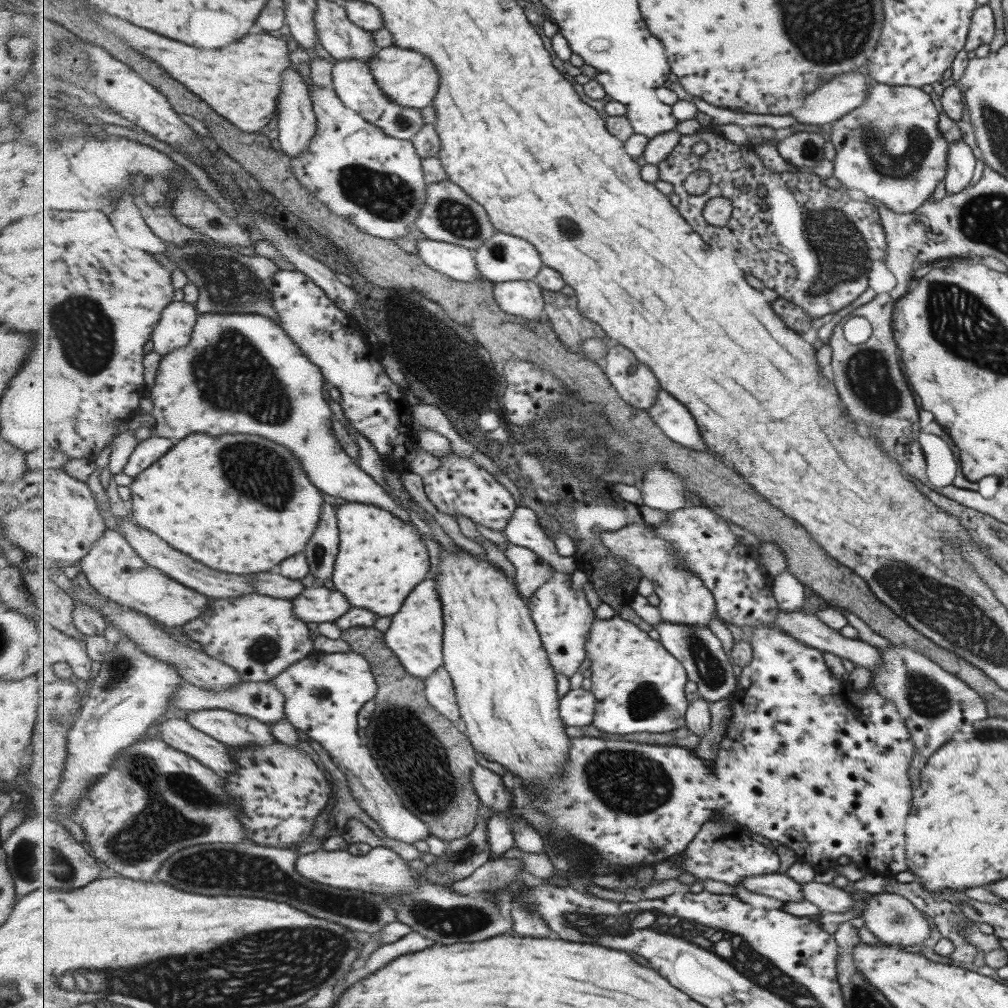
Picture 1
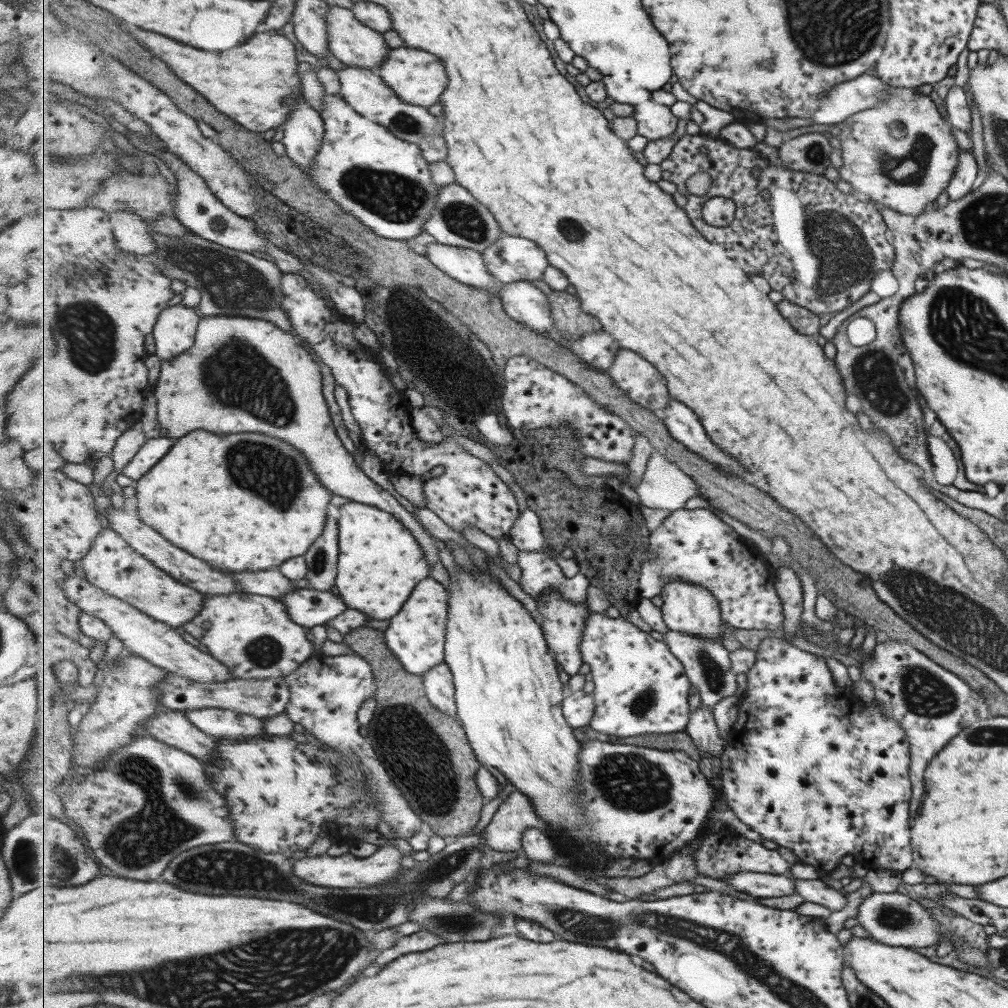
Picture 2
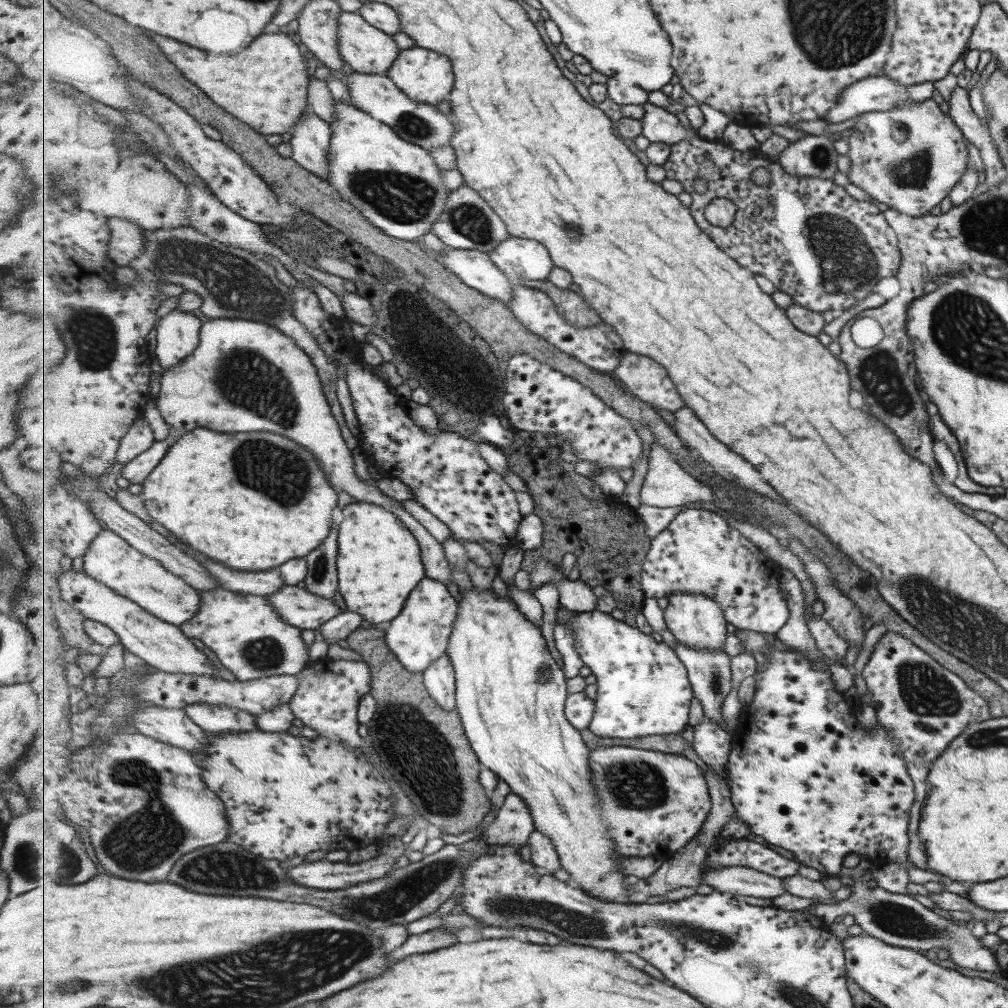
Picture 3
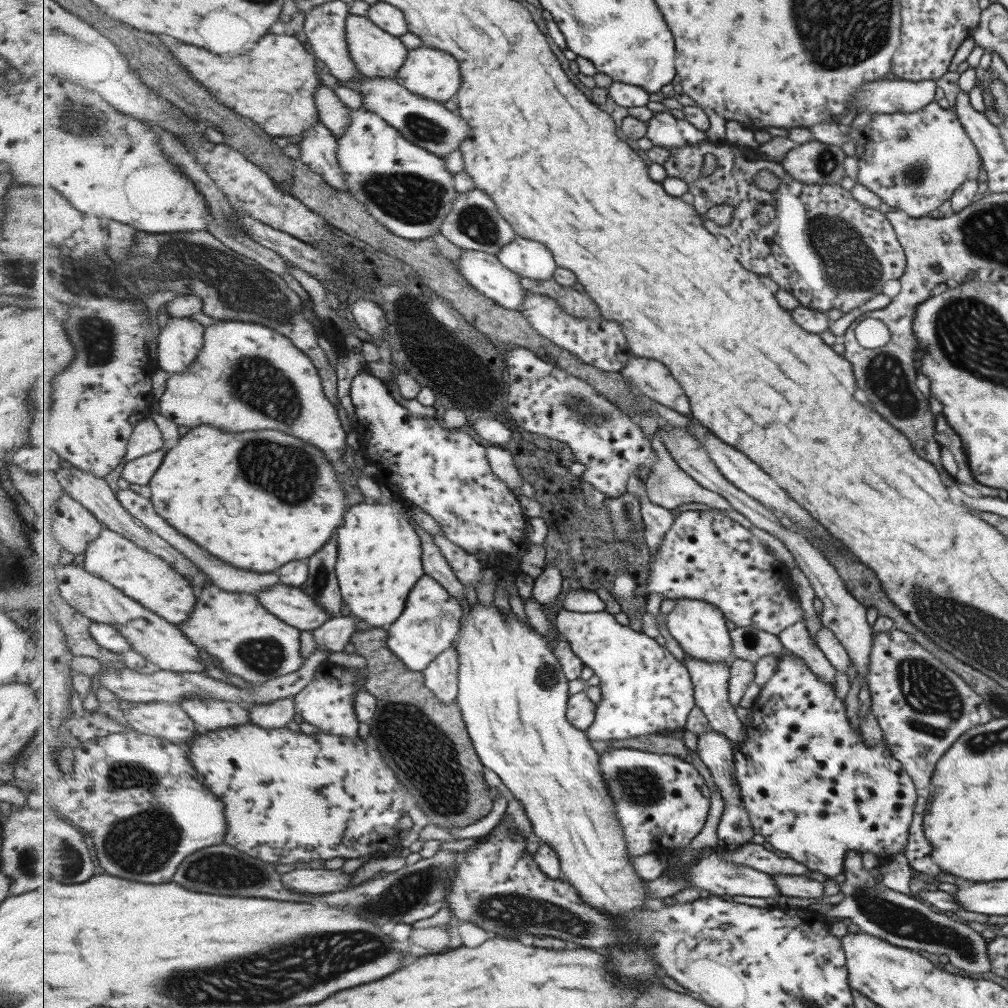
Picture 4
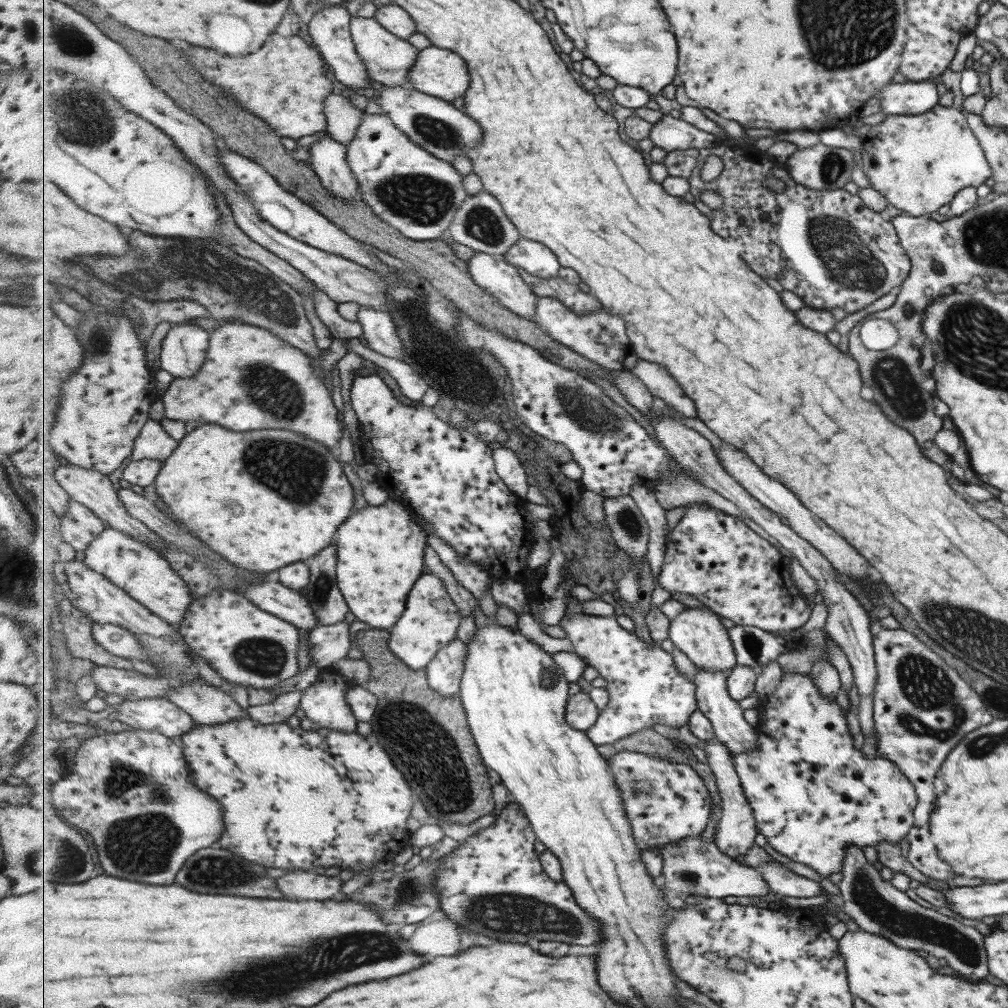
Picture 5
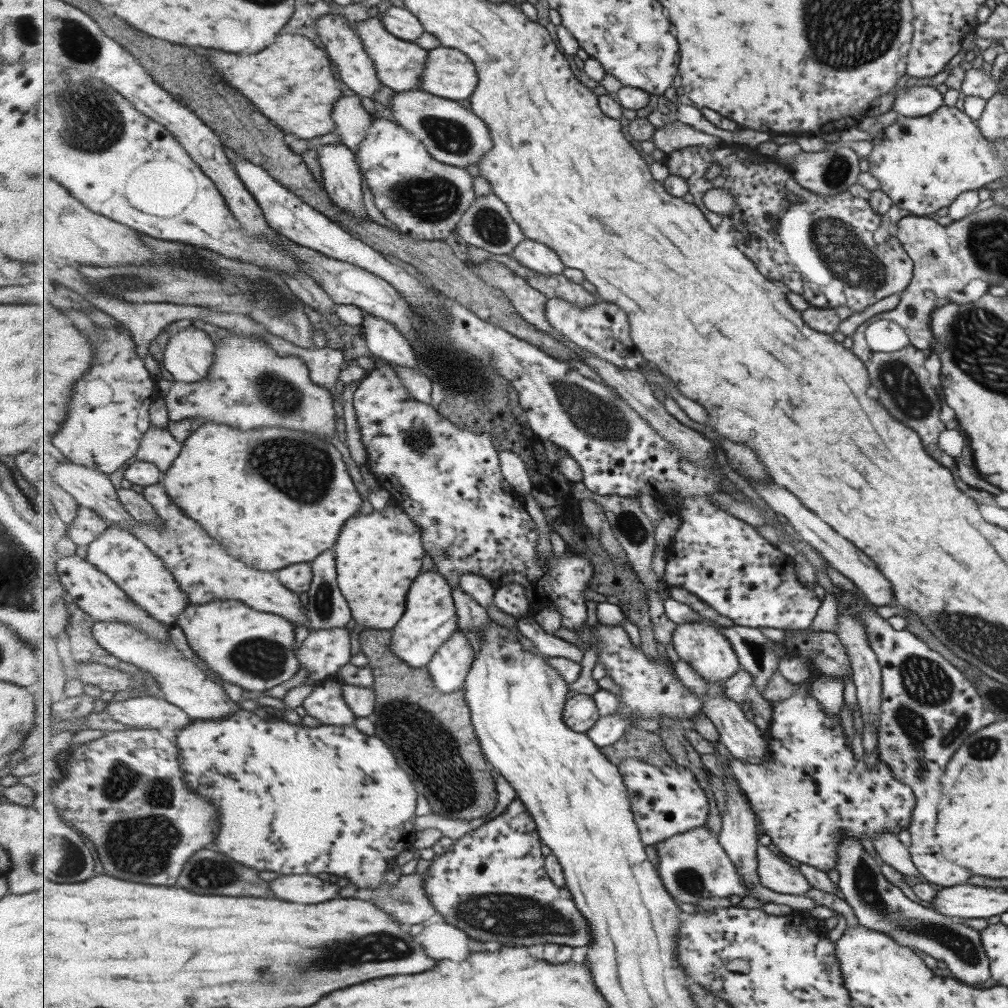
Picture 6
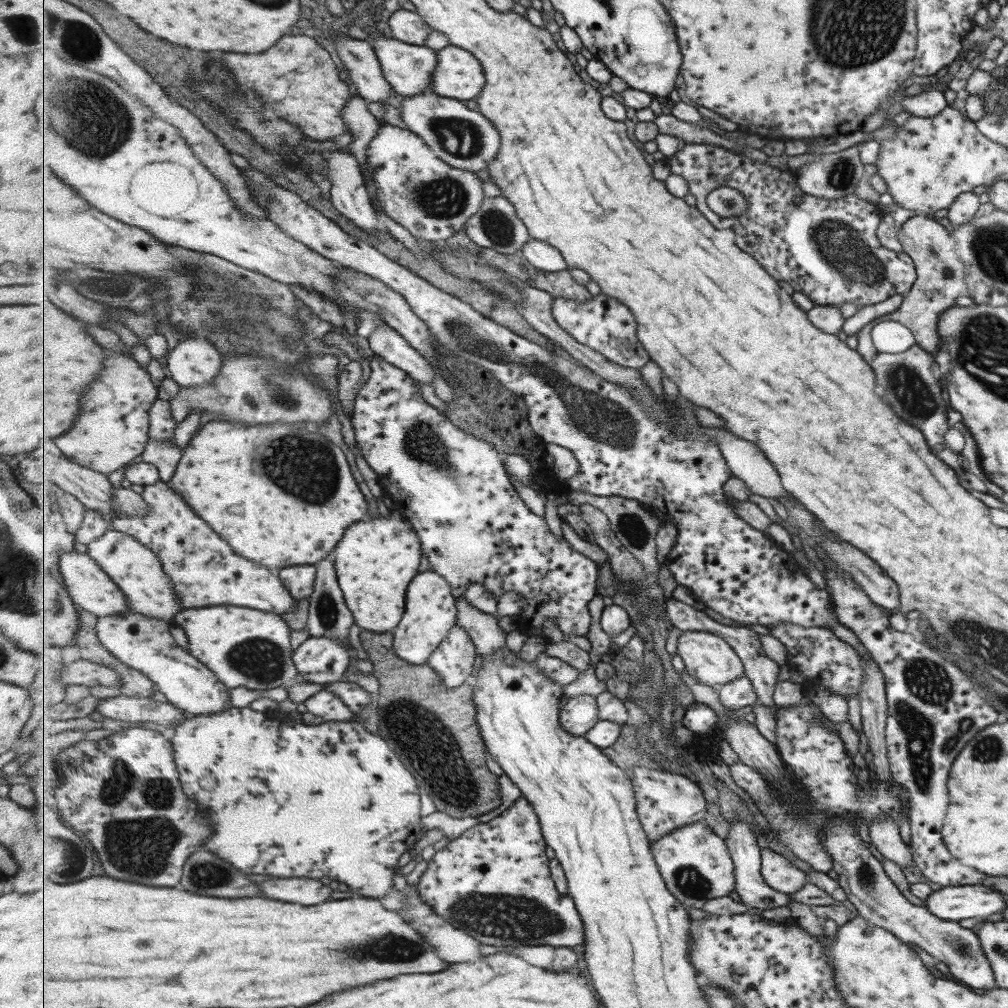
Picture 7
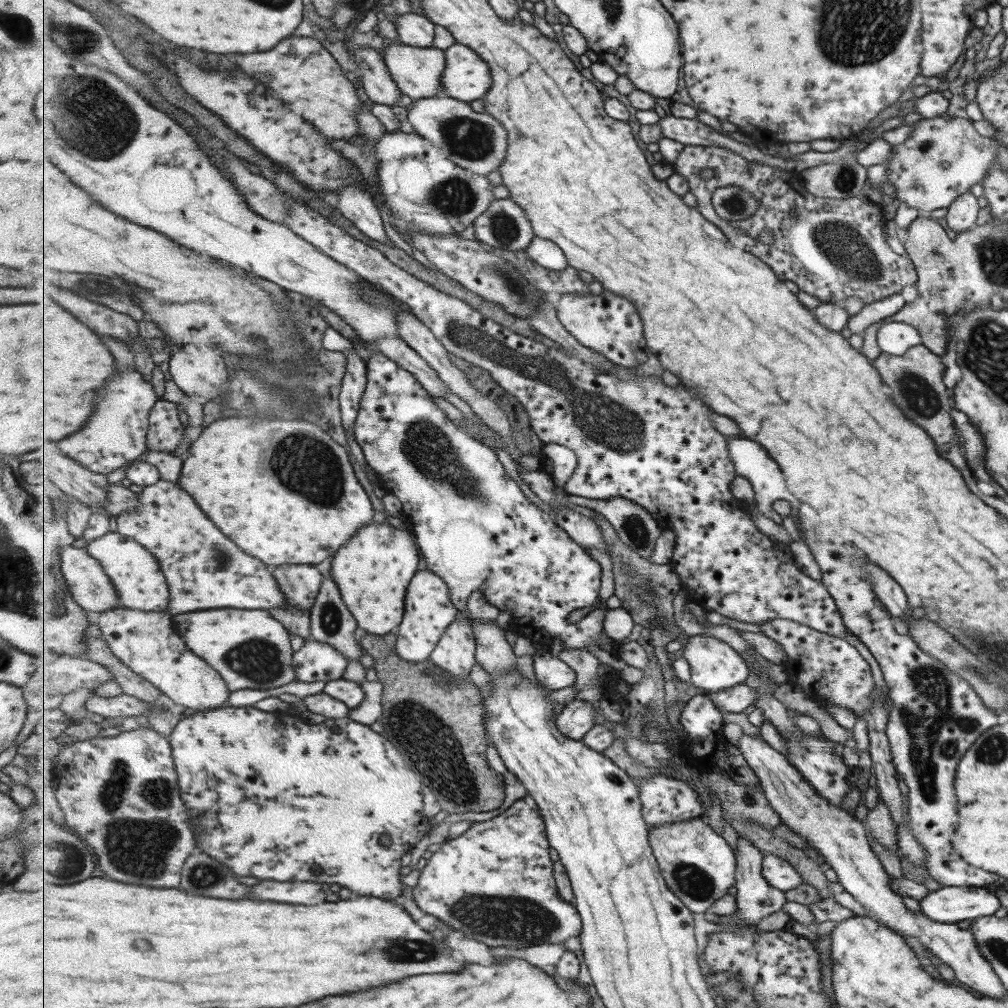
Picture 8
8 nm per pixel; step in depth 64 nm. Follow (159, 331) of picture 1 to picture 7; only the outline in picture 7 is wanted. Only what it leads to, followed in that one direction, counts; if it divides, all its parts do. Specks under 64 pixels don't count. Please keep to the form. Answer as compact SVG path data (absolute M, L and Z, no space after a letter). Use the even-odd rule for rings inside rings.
M189 335L169 352L167 363L172 380L180 386L212 384L224 366L221 354L209 339Z

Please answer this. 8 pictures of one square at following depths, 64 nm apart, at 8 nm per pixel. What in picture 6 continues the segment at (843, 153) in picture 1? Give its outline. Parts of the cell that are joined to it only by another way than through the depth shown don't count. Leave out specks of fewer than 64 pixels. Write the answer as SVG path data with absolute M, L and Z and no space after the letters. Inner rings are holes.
M940 106L929 116L915 118L898 115L896 120L888 126L876 126L871 130L873 144L871 154L867 156L867 172L873 175L883 191L895 204L915 216L932 216L936 210L949 206L952 200L961 192L977 191L979 188L997 180L1004 179L1005 159L997 161L995 153L987 145L986 138L963 111L954 106Z

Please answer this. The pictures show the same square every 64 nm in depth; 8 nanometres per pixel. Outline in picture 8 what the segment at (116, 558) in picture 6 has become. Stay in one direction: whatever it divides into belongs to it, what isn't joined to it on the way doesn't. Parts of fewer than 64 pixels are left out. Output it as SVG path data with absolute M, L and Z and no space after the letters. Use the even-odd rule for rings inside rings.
M117 530L96 541L88 542L87 549L89 554L104 566L104 572L112 579L117 594L121 596L123 607L145 612L168 612L169 600L172 598L169 582L161 568L160 560L148 547Z

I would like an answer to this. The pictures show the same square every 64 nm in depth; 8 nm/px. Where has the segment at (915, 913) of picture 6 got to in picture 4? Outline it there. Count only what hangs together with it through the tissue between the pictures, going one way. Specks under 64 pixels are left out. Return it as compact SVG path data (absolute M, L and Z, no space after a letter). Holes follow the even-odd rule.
M852 850L844 858L845 880L839 884L843 898L839 906L831 910L831 916L849 918L851 923L859 927L861 933L880 938L893 946L902 946L913 951L925 950L936 955L945 954L949 964L963 972L983 974L991 970L986 943L979 933L971 929L969 923L950 919L943 913L935 914L917 899L895 892L881 882L875 882L871 871L863 868L860 853Z

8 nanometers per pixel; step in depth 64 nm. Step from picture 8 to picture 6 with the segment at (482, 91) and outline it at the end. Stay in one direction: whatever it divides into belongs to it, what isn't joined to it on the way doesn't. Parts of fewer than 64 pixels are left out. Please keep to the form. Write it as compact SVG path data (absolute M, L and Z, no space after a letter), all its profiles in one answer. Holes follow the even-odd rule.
M439 47L429 51L429 60L421 78L422 91L436 96L467 100L479 87L476 62L465 51Z

